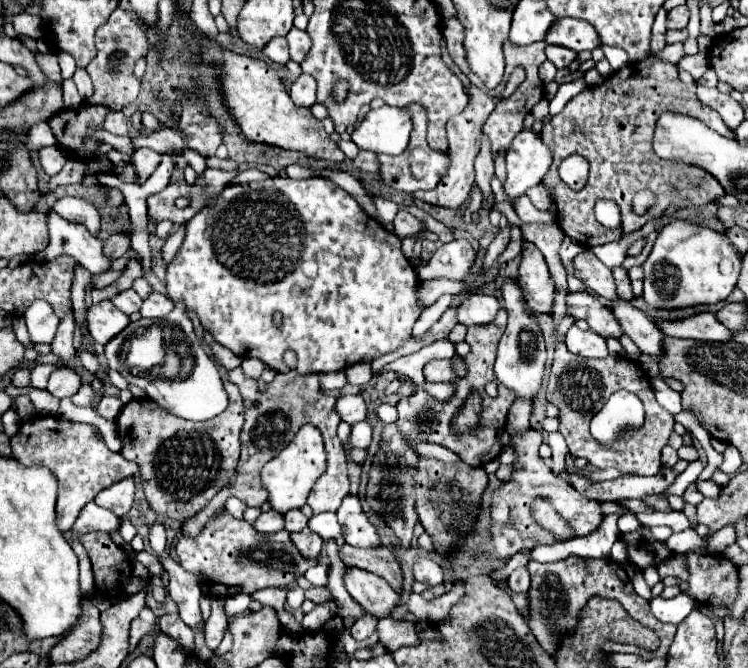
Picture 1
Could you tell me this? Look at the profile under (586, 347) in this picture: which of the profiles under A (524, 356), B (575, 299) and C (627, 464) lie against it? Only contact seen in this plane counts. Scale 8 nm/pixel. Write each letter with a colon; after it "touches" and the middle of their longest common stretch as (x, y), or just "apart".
A: apart
B: touches (597, 333)
C: touches (582, 355)

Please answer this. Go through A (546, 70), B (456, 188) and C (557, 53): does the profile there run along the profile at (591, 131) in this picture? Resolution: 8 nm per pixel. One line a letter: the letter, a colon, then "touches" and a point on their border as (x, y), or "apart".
A: apart
B: apart
C: apart

